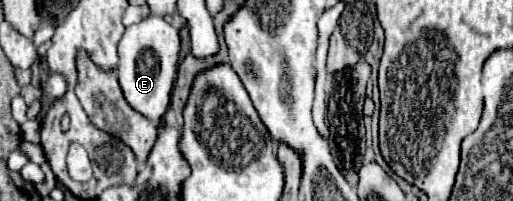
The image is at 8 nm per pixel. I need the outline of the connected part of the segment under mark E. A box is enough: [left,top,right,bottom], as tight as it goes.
[117,17,179,123]

